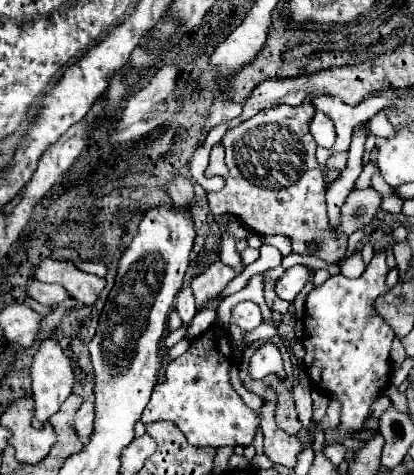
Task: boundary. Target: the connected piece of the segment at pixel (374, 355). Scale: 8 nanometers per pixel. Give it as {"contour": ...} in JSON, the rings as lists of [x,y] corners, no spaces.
{"contour":[[[376,252],[360,278],[350,280],[342,274],[330,276],[320,288],[312,290],[306,300],[302,316],[306,372],[318,390],[342,402],[340,426],[326,430],[326,440],[332,444],[338,438],[350,438],[362,430],[364,420],[370,416],[372,400],[390,380],[390,344],[394,332],[374,312],[374,300],[388,292],[386,274],[386,252]]]}

